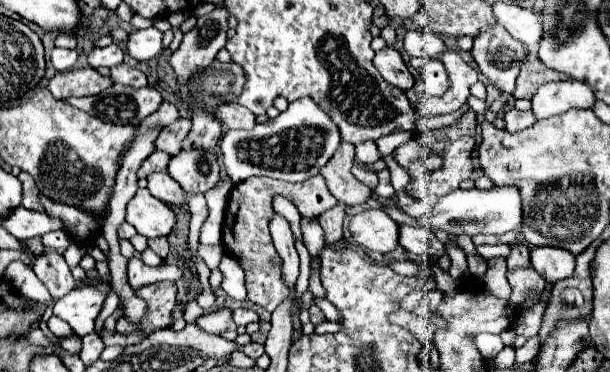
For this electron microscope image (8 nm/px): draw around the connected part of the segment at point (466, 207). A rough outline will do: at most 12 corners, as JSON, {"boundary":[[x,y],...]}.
{"boundary":[[514,186],[454,190],[418,226],[506,234],[522,222]]}

